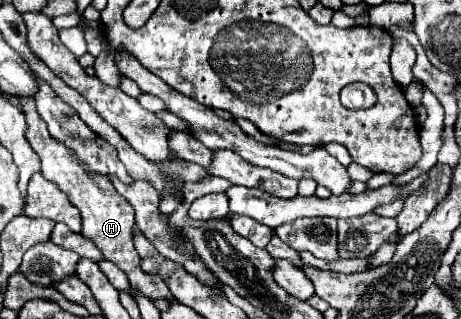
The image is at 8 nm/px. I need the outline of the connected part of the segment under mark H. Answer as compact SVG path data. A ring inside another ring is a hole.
M17 96L17 98L19 98L21 108L27 116L25 138L27 138L27 142L31 144L31 148L37 152L37 156L41 160L41 174L47 180L55 182L69 196L69 200L79 208L81 218L83 218L81 234L85 238L89 238L91 242L95 242L95 246L103 252L103 256L107 260L111 260L113 264L117 264L129 276L129 282L133 284L133 288L145 292L145 296L149 296L151 300L155 300L155 298L173 300L167 284L159 276L145 274L141 270L141 256L137 254L135 242L133 242L135 216L133 216L133 208L129 208L129 202L123 196L117 194L117 190L113 188L109 178L97 176L97 172L89 174L89 168L85 168L85 164L81 164L81 160L73 154L73 150L67 148L65 144L61 144L61 140L55 140L49 134L49 130L45 128L45 122L37 114L33 96Z

